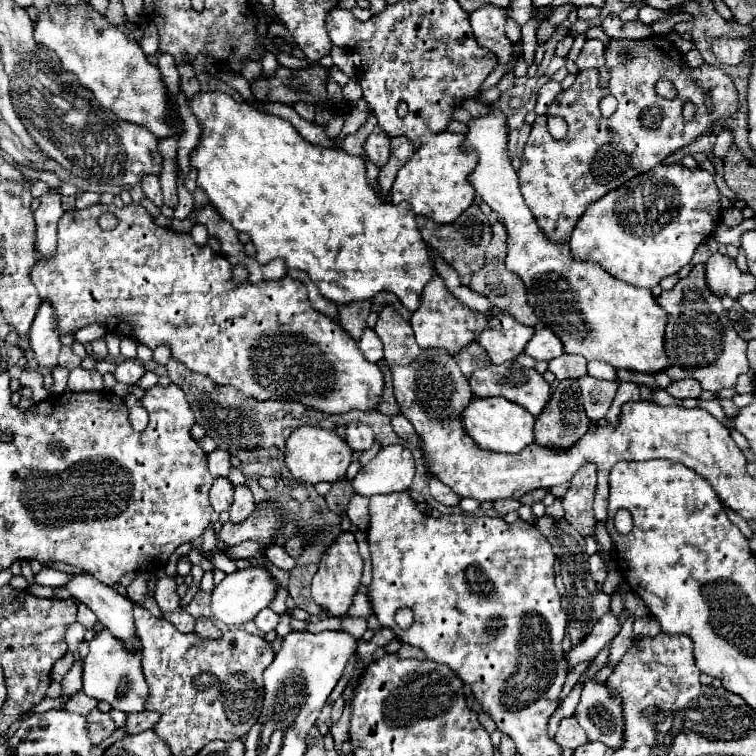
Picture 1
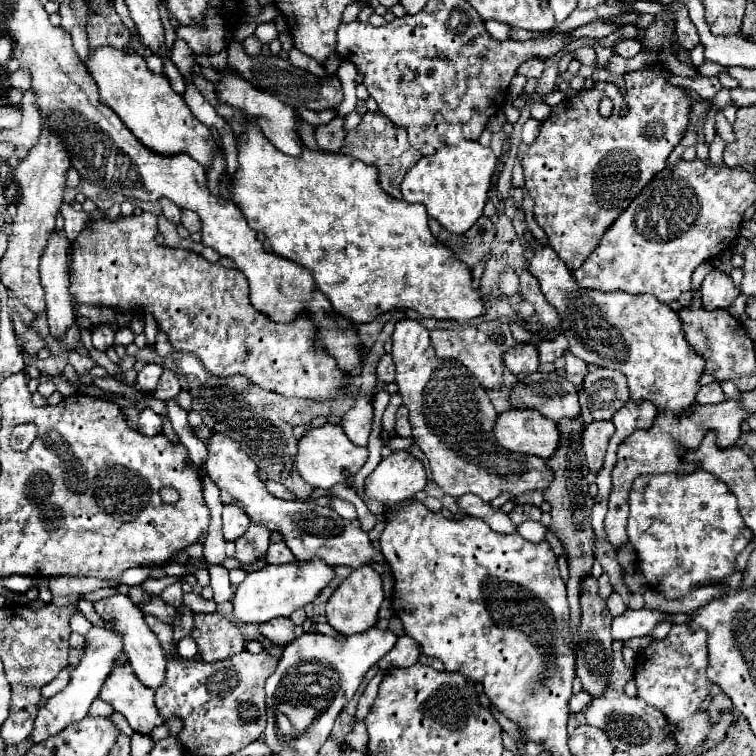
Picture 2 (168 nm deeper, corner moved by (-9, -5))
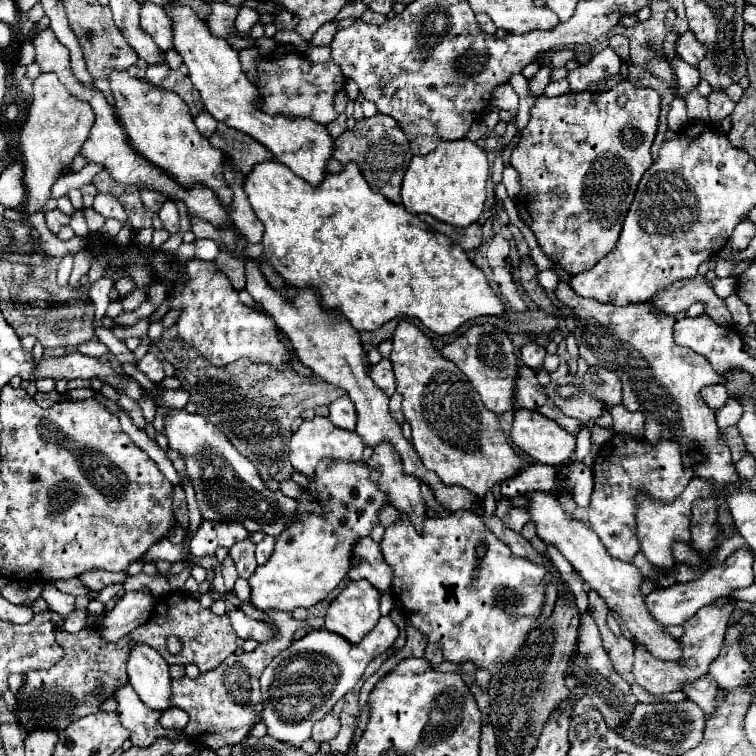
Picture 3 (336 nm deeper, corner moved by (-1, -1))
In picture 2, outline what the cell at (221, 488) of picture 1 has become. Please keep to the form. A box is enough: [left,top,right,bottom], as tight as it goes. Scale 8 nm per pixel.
[223,503,247,541]

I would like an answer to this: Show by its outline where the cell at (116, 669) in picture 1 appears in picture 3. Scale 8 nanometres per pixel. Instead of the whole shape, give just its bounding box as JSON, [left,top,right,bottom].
[113,683,187,747]

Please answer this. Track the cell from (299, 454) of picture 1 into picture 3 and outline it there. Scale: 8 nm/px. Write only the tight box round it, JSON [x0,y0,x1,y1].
[289,417,365,479]

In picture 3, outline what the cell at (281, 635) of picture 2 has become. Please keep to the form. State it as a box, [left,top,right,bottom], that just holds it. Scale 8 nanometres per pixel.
[229,609,275,641]

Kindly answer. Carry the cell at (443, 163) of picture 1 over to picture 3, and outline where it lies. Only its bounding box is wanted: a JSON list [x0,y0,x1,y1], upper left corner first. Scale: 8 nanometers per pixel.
[401,139,489,227]

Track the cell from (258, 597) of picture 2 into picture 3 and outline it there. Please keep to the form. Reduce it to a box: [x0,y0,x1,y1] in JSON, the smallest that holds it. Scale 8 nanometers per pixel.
[251,463,389,611]

